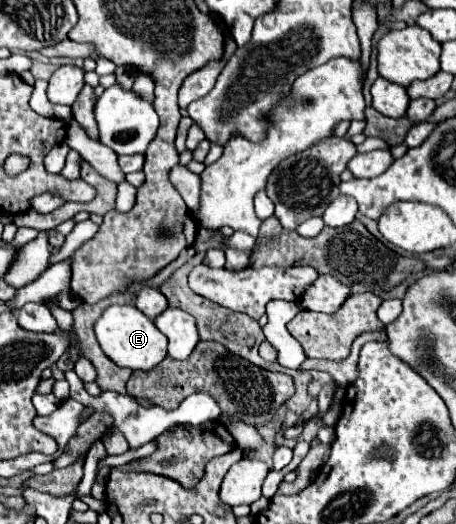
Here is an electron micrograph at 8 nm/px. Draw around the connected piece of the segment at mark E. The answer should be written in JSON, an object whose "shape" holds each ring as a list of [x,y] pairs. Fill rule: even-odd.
{"shape":[[[110,305],[94,323],[94,331],[102,351],[116,363],[128,369],[154,369],[166,357],[168,339],[160,329],[134,305]]]}

